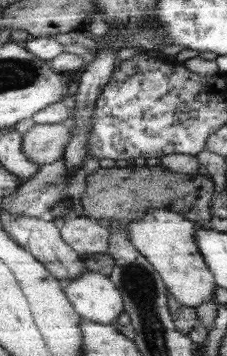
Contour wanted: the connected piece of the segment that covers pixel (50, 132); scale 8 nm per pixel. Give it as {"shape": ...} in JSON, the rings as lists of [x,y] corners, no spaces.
{"shape":[[[36,124],[24,135],[24,153],[30,161],[43,165],[64,158],[72,132],[65,124]]]}

